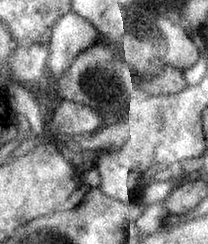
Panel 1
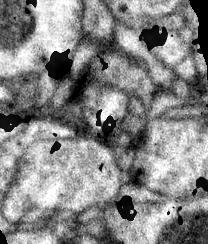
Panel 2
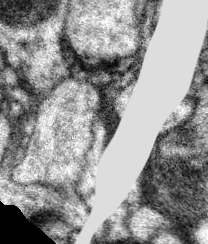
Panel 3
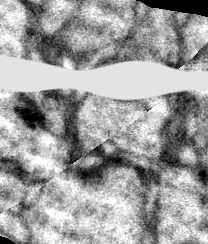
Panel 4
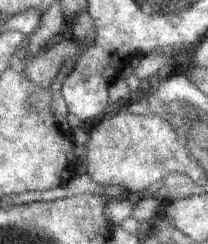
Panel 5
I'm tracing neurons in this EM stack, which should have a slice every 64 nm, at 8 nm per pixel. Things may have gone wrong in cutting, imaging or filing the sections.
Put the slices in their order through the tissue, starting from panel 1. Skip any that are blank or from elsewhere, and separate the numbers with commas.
1, 3, 2, 5, 4

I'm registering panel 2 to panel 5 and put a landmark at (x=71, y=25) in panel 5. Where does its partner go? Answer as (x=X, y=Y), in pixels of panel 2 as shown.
(x=101, y=37)

